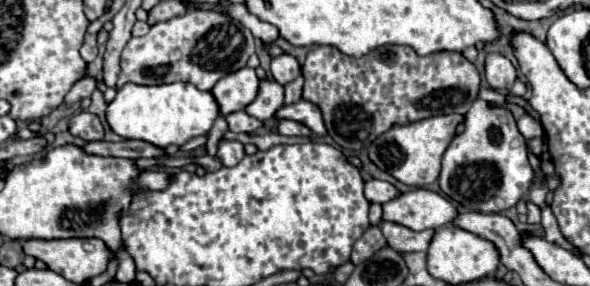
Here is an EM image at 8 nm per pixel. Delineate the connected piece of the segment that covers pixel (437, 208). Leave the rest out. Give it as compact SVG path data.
M419 188L383 204L383 220L397 222L411 230L447 226L459 216L457 208L441 194Z

